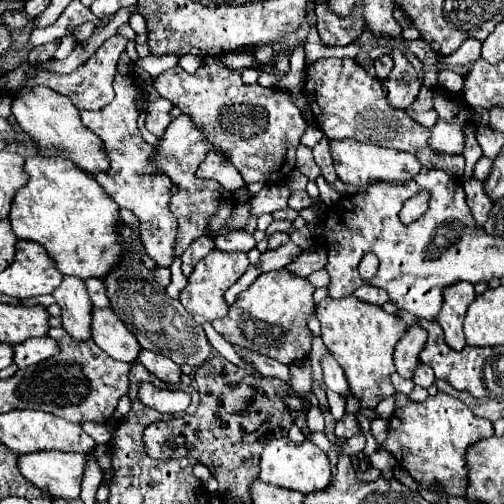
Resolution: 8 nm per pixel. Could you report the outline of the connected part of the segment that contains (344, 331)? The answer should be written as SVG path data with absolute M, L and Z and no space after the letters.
M354 296L332 300L326 298L318 304L316 316L322 324L322 340L328 350L336 356L338 364L342 366L350 396L360 402L360 408L376 408L386 396L394 394L390 374L394 372L394 346L404 336L406 324L392 314L386 314L376 304L362 302Z

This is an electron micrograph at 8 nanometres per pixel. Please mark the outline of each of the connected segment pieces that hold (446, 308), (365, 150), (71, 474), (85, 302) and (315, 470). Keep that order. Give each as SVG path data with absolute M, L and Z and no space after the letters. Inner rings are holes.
M458 282L444 290L444 304L438 314L438 324L444 330L446 344L452 350L462 350L466 346L462 322L470 302L476 298L474 286L470 282Z
M350 138L330 140L330 154L340 180L346 184L354 184L358 188L368 188L368 184L372 182L408 182L422 168L422 164L418 162L418 158L414 158L414 154L362 144Z
M58 450L34 452L18 458L20 472L26 480L46 490L52 498L66 500L80 498L86 462L88 454L66 454Z
M64 276L62 284L52 294L62 308L62 328L76 340L90 340L92 302L84 282L74 276Z
M276 438L266 444L260 456L260 476L258 478L272 486L310 494L310 492L318 492L326 488L330 484L332 472L330 472L330 462L328 462L326 452L322 452L310 440L304 440L302 444L294 444L290 438Z

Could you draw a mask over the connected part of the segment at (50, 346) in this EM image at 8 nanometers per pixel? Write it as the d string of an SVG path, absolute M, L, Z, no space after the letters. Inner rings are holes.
M48 336L30 338L30 340L14 346L14 364L18 368L26 368L26 366L38 364L38 362L42 362L54 354L58 354L56 340L52 340Z

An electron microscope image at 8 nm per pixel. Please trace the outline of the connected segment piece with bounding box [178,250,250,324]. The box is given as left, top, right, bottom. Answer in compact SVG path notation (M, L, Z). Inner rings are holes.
M212 250L208 256L204 256L194 272L188 276L188 284L186 288L180 292L180 302L182 306L186 308L186 312L198 322L198 324L204 324L204 322L214 322L218 318L224 318L228 314L228 304L224 300L224 292L246 272L246 268L250 266L248 262L248 256L246 254L240 254L240 252L218 252L218 250Z

